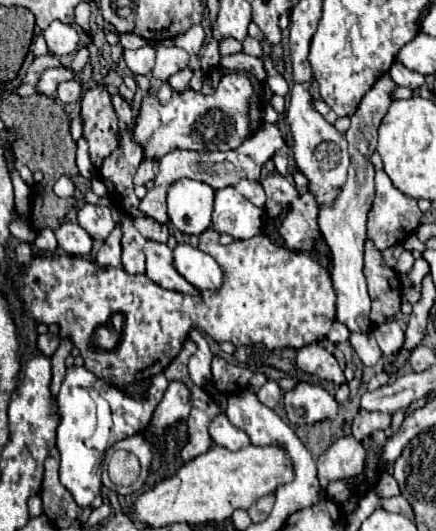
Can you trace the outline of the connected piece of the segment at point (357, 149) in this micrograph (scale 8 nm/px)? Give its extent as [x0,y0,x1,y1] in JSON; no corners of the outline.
[318,74,396,334]

